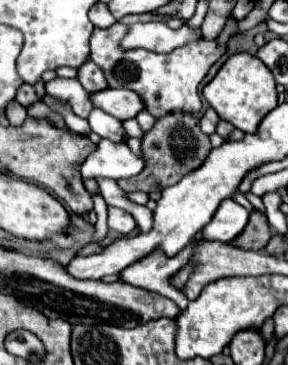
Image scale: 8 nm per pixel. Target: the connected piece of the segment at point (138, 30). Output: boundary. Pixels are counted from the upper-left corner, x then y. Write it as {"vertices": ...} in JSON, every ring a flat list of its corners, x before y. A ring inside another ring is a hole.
{"vertices":[[134,23,122,39,124,49,148,49,154,53,170,53,194,39,202,39,202,29,192,29,184,23,180,29,170,29,166,23]]}

